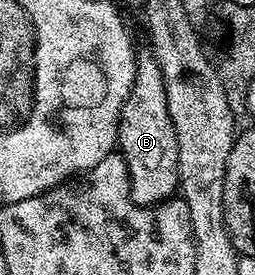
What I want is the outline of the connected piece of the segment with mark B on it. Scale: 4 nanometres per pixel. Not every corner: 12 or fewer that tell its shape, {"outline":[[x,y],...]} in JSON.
{"outline":[[138,55],[116,147],[132,201],[178,191],[178,146],[160,65]]}

